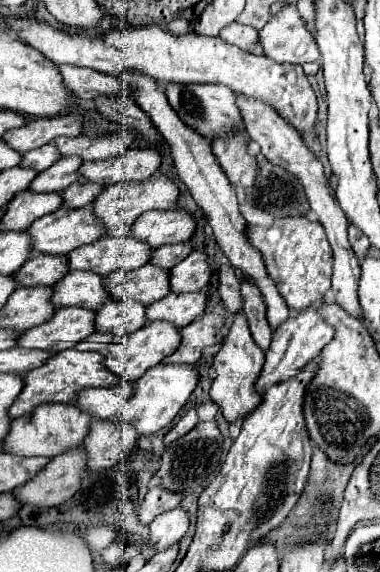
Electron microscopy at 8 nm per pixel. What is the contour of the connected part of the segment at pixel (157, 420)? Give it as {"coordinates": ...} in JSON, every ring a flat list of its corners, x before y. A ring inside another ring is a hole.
{"coordinates":[[157,364,149,368,141,380,135,382,135,394,131,398,123,398,119,386,115,388,89,388,81,392,75,406,93,414,95,418,111,420,111,422,131,422,141,430,143,436,153,434,173,422,173,418,181,412,189,396,199,384,199,372,191,364]]}

